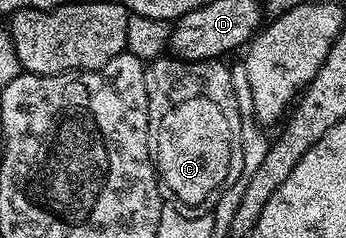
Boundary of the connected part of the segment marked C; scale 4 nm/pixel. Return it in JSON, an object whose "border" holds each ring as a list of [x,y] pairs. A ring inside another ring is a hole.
{"border":[[[158,57],[146,64],[145,85],[149,101],[149,149],[162,194],[168,204],[188,213],[211,213],[227,187],[244,178],[243,115],[235,96],[235,83],[226,62],[219,59]]]}

